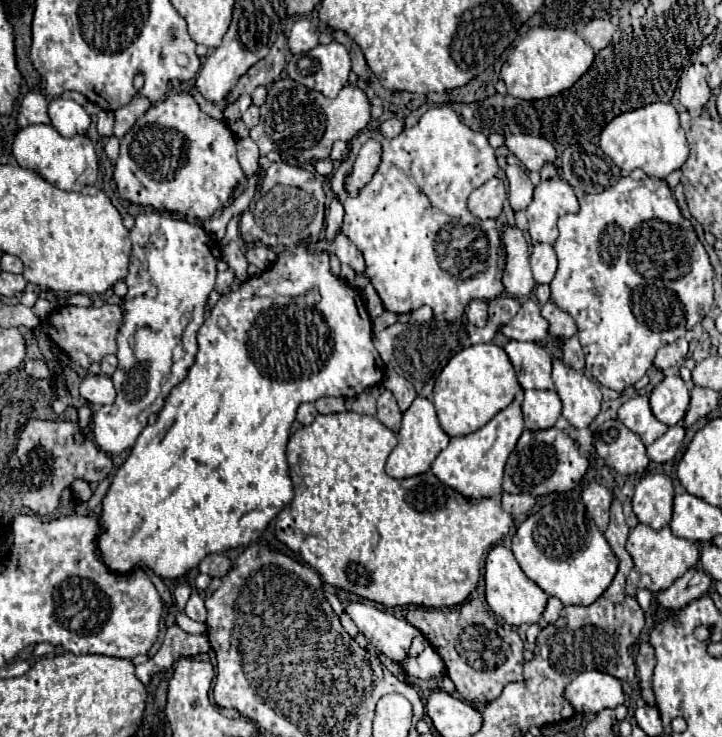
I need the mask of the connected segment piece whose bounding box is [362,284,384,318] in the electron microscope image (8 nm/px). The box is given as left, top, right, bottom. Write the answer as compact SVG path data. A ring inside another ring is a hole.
M368 284L368 286L362 290L362 294L364 294L364 302L366 302L366 308L368 308L368 314L370 314L372 318L380 316L380 314L384 312L384 306L382 306L380 296L376 294L374 286L372 286L372 284Z

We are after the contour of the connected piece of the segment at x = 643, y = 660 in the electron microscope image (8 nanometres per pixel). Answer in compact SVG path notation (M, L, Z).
M648 642L640 644L638 656L636 656L636 668L638 668L638 680L640 680L640 694L648 706L654 706L654 694L652 694L652 672L654 672L654 650Z

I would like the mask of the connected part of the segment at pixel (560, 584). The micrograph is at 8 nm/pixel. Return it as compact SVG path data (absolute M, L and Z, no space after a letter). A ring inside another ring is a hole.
M556 500L530 514L512 536L512 552L522 572L562 604L592 604L610 586L618 568L604 534L586 514L584 504L574 500Z

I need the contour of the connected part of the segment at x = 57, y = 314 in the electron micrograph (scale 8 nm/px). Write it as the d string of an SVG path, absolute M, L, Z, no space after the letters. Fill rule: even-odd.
M104 304L100 308L80 308L80 306L60 306L52 310L42 322L42 332L66 352L66 356L82 366L88 368L94 362L100 362L108 354L116 354L116 336L122 324L122 308L116 304Z

